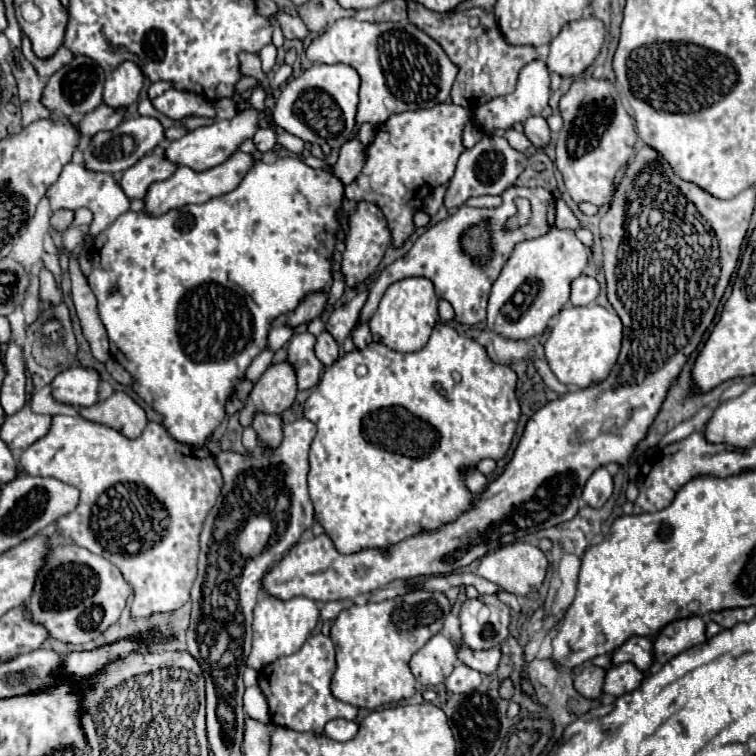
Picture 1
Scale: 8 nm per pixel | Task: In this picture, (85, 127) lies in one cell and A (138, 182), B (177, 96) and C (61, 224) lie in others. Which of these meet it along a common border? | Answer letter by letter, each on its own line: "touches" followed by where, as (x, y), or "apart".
A: apart
B: apart
C: apart

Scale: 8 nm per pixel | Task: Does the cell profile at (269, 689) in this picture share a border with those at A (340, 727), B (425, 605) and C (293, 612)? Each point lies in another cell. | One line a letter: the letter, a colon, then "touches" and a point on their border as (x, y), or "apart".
A: touches (336, 718)
B: touches (332, 677)
C: touches (287, 654)

